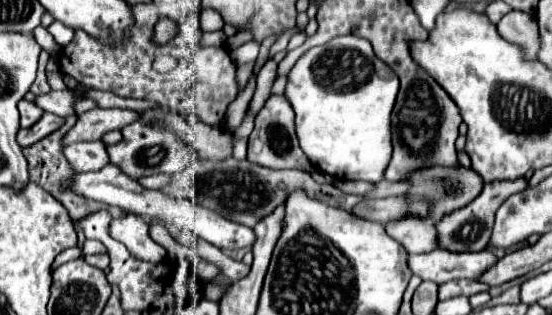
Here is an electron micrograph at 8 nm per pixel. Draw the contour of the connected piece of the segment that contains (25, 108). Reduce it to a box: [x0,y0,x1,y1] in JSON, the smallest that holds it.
[19,99,43,129]

